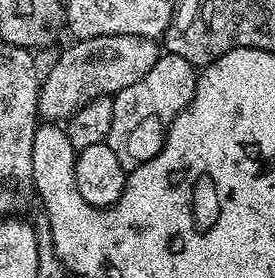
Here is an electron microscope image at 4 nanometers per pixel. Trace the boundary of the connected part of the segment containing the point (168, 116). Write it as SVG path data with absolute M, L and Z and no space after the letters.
M163 52L143 77L132 87L124 87L124 91L114 94L112 100L112 127L108 131L105 144L112 147L116 159L126 170L135 169L148 159L155 157L166 142L166 132L170 125L189 107L194 98L199 70L188 59L180 59L180 55Z

